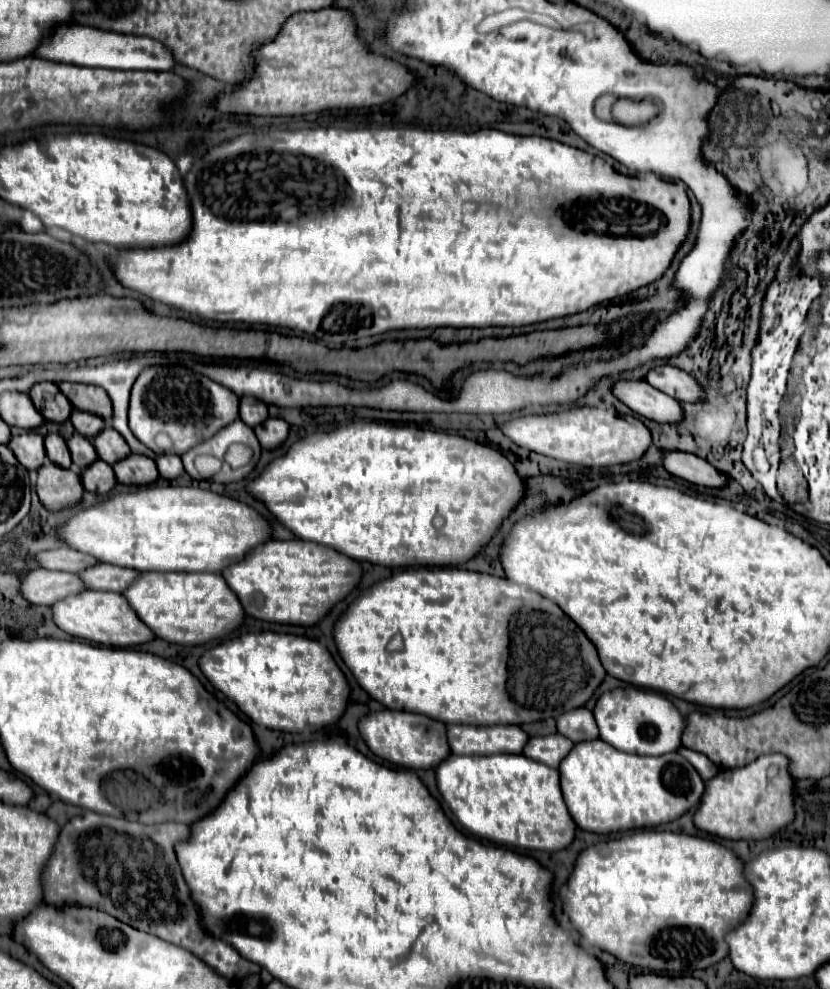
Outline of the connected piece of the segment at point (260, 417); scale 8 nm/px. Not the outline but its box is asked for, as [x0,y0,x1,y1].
[239,397,269,427]

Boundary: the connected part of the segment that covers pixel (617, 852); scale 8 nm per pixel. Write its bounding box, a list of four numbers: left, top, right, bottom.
[565,831,753,971]

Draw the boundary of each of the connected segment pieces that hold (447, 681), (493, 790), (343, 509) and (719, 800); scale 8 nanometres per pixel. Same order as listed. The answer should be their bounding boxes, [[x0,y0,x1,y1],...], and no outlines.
[[333,567,605,725],[435,755,575,851],[245,421,525,567],[693,753,793,839]]

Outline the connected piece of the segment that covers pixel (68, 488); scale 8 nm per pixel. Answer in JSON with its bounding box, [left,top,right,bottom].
[35,461,83,511]

